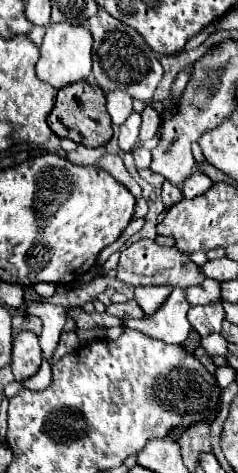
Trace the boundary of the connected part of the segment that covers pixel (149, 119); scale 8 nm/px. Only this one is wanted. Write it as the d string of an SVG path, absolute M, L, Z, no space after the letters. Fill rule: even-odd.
M146 107L142 111L142 129L140 129L140 139L146 141L146 139L152 139L156 133L158 133L158 127L160 127L160 113L154 109L154 107Z

